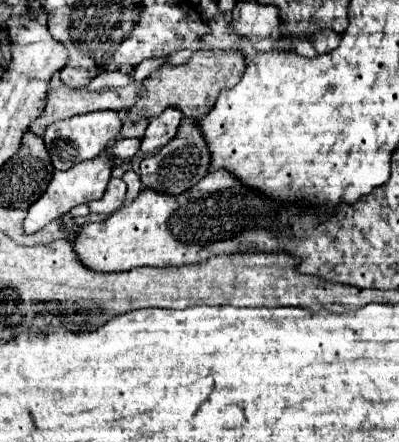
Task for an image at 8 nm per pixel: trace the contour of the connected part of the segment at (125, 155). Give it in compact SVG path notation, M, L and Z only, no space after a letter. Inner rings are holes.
M135 137L133 139L117 139L111 153L121 163L125 159L131 159L139 151L139 145L141 145L141 139L135 139Z

